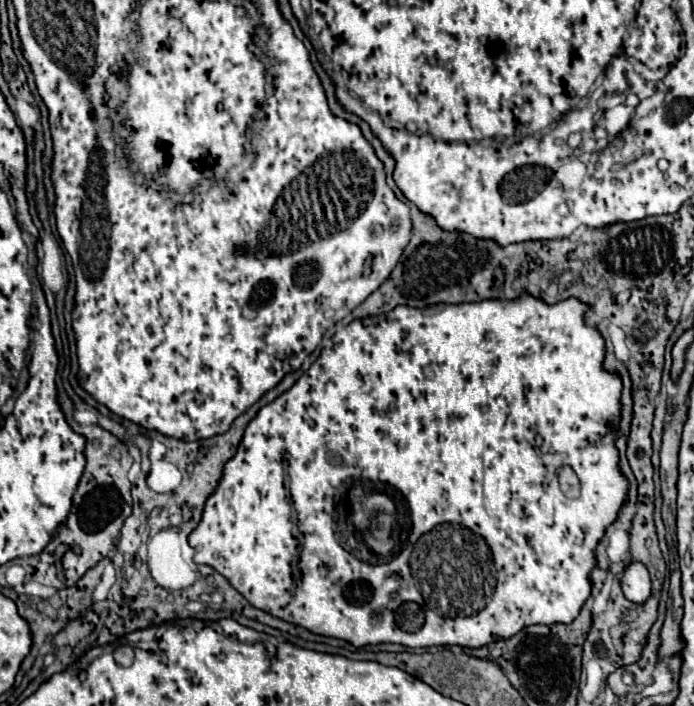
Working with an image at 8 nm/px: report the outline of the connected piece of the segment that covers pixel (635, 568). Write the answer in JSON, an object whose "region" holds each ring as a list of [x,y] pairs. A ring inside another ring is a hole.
{"region":[[[632,562],[624,570],[622,590],[624,590],[624,596],[628,600],[632,600],[634,604],[644,604],[648,600],[648,596],[652,592],[652,582],[650,582],[650,574],[644,564]]]}

